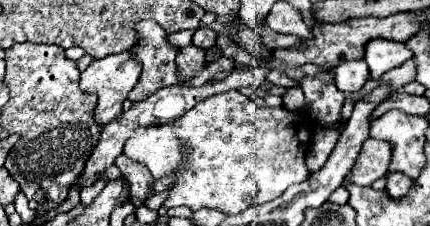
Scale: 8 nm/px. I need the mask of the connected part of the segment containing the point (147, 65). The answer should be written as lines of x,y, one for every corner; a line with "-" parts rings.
141,20
135,24
135,28
137,44
133,48
135,58
143,66
143,72
135,88
127,94
131,102
145,100
159,88
181,81
175,65
178,49
167,41
168,33
153,20

